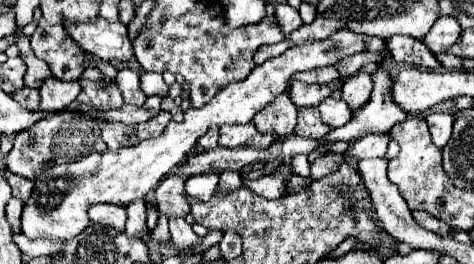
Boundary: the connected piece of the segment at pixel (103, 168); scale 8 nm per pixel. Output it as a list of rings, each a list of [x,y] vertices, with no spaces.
[[[339,30],[331,34],[331,38],[327,40],[307,42],[303,46],[290,48],[280,56],[263,62],[261,66],[255,66],[253,72],[247,76],[247,82],[235,82],[223,88],[219,94],[215,94],[205,106],[201,108],[191,106],[189,110],[185,110],[185,120],[181,124],[171,120],[165,132],[157,138],[143,140],[135,146],[127,146],[117,152],[111,152],[111,150],[105,150],[105,154],[93,152],[77,162],[61,164],[61,166],[53,166],[51,170],[45,170],[35,180],[37,192],[33,192],[27,204],[23,206],[25,226],[21,232],[29,240],[37,240],[37,238],[65,240],[65,238],[79,236],[87,226],[91,226],[91,218],[87,214],[87,208],[91,204],[103,202],[103,204],[127,206],[143,198],[169,174],[169,170],[175,170],[187,158],[197,138],[203,136],[209,126],[251,122],[261,108],[265,108],[269,102],[273,102],[275,96],[285,92],[289,76],[301,70],[313,70],[319,66],[335,64],[341,58],[361,52],[363,46],[365,46],[363,34]]]

